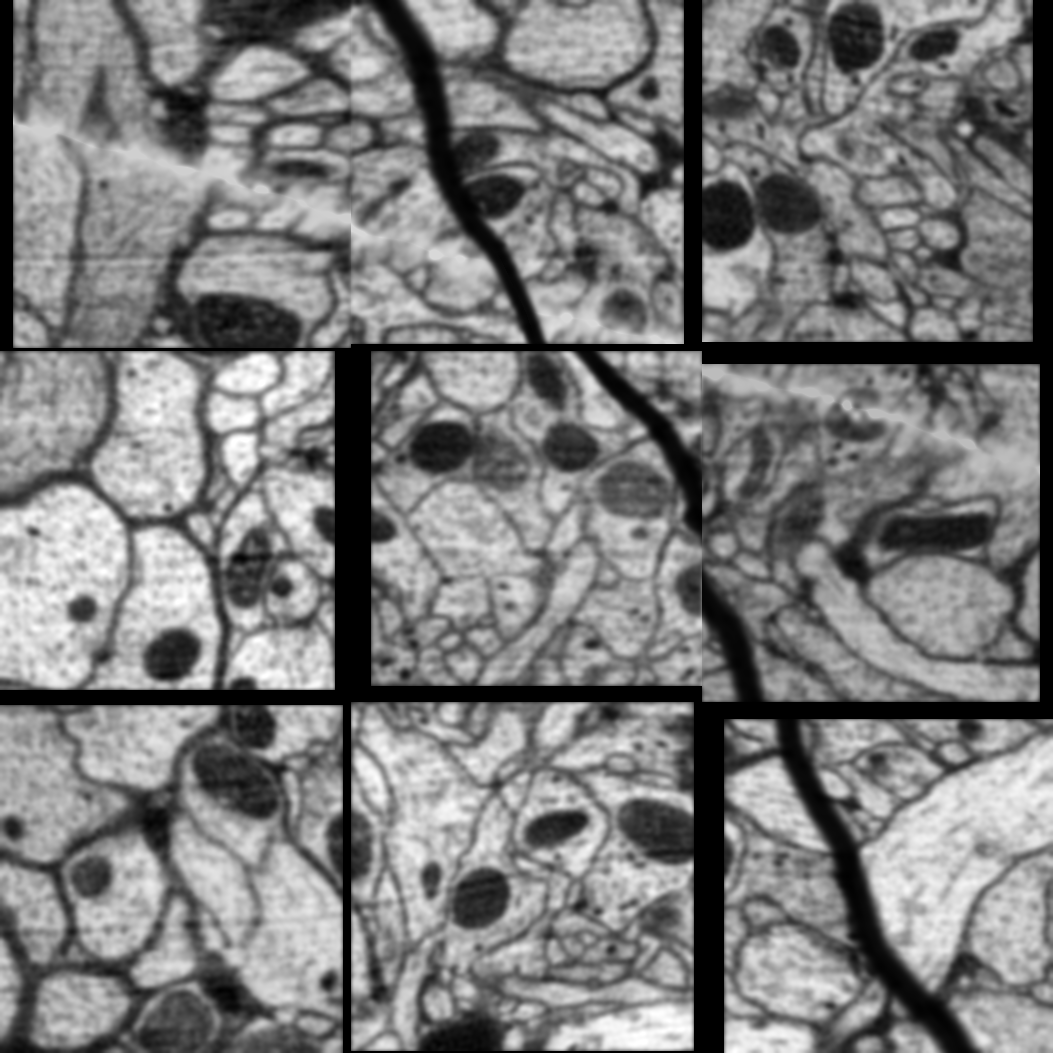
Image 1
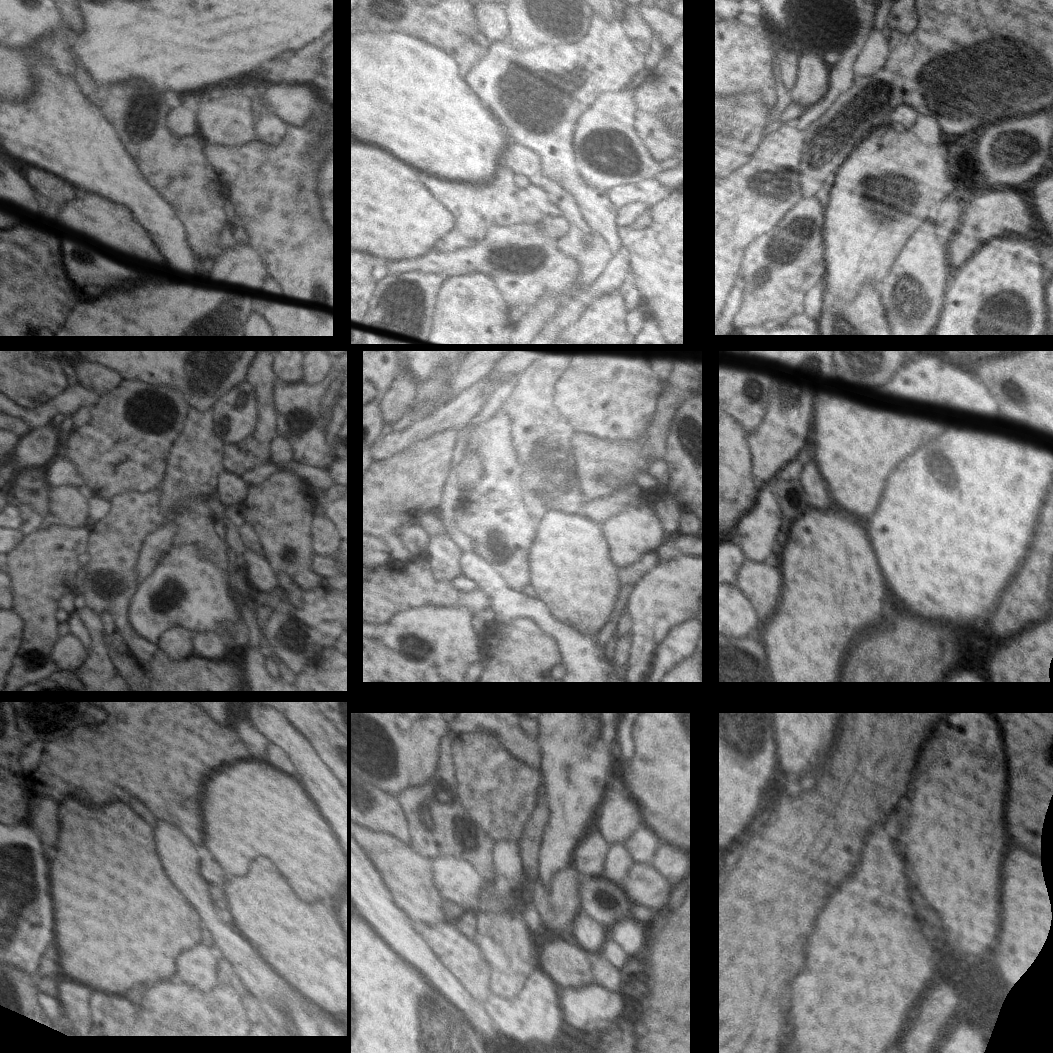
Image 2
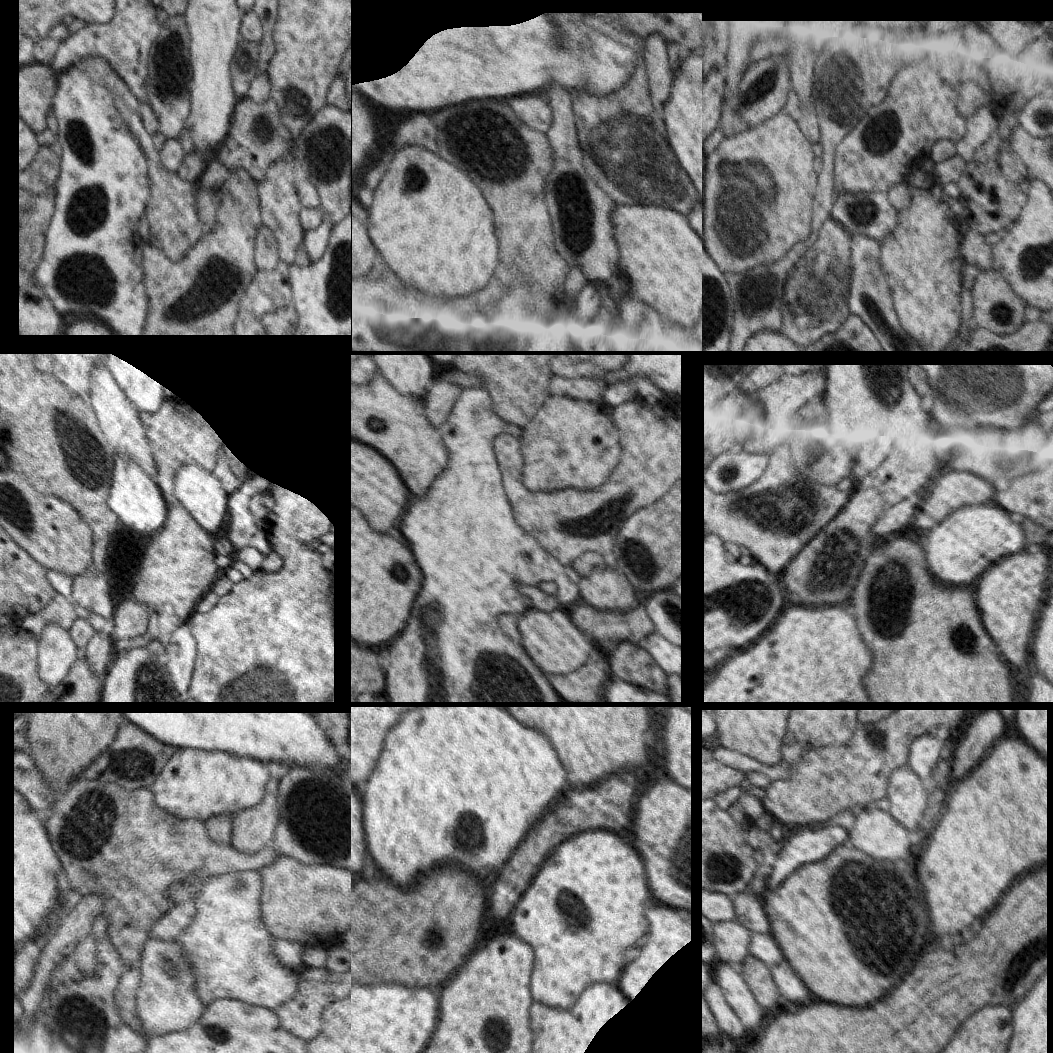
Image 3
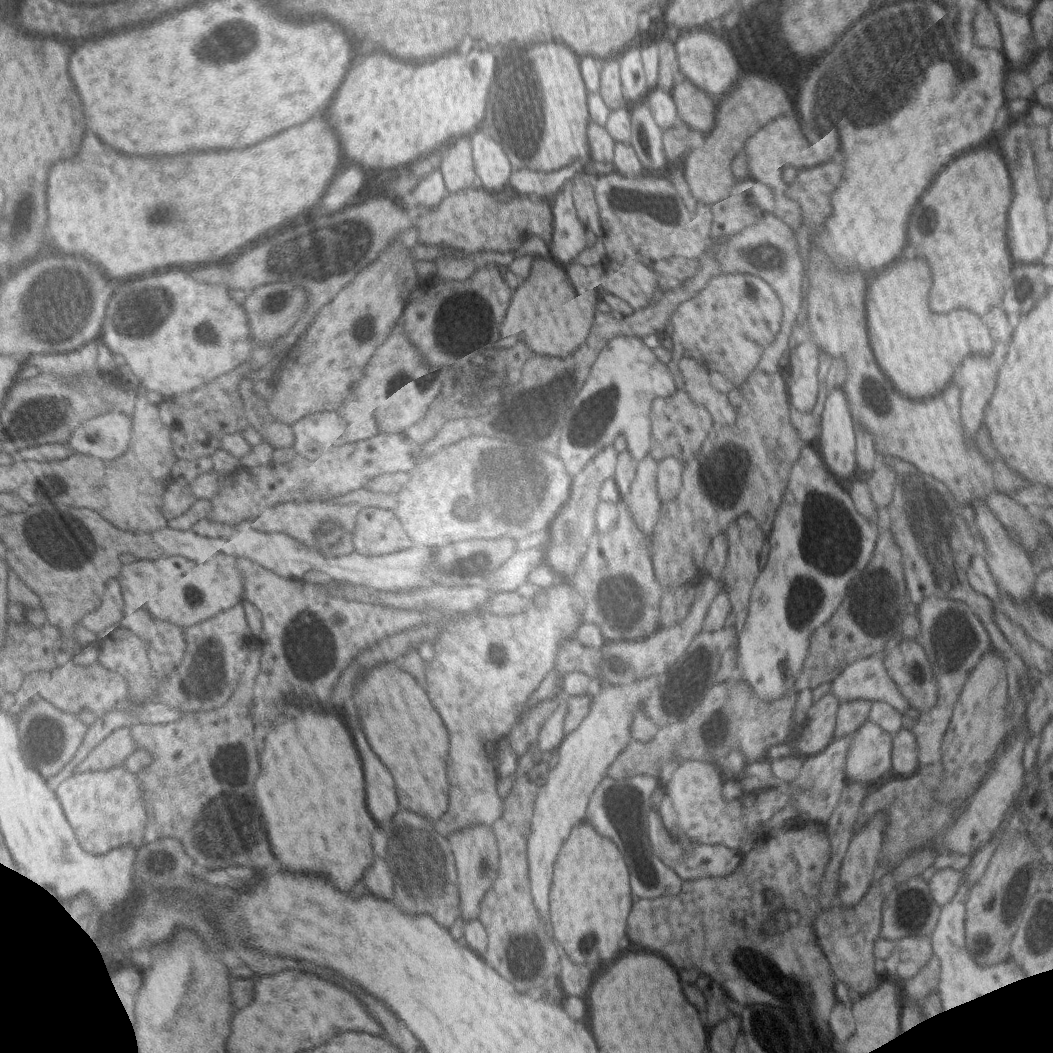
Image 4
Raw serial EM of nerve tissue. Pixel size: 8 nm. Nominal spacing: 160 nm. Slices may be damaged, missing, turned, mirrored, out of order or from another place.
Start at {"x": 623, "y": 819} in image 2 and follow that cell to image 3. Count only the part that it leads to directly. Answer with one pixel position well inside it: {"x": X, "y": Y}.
{"x": 749, "y": 915}

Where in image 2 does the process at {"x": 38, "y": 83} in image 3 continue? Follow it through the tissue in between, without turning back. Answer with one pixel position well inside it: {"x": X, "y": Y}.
{"x": 65, "y": 501}

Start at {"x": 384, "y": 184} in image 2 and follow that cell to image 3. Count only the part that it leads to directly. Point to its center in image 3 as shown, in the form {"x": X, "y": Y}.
{"x": 661, "y": 257}

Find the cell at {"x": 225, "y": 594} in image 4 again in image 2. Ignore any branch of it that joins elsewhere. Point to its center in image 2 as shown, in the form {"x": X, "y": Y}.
{"x": 607, "y": 151}

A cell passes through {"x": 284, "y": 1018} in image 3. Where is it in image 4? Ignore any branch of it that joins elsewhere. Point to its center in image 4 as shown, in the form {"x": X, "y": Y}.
{"x": 112, "y": 612}

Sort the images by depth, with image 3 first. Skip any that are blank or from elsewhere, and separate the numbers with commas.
3, 4, 1, 2

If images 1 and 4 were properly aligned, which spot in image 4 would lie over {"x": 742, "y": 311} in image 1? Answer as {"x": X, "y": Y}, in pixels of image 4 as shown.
{"x": 766, "y": 610}

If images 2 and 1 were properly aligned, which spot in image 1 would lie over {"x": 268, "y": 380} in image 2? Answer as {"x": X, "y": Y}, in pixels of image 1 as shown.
{"x": 730, "y": 509}

